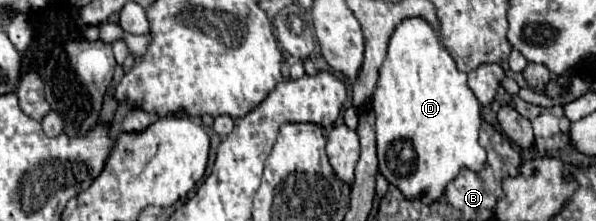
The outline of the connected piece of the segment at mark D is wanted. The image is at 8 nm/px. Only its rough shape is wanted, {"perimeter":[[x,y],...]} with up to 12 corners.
{"perimeter":[[423,17],[389,39],[371,107],[407,199],[483,169],[481,103]]}

